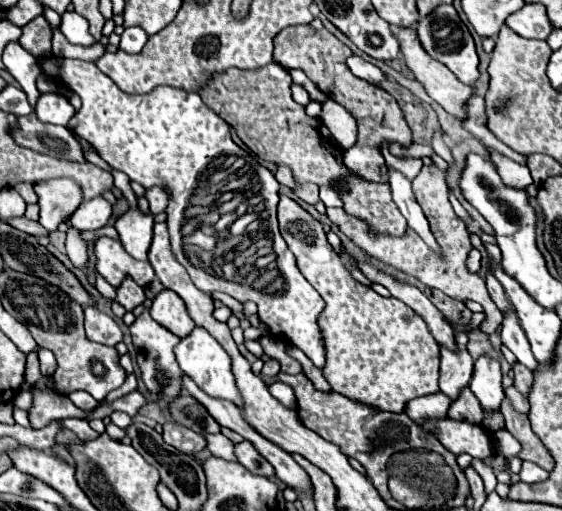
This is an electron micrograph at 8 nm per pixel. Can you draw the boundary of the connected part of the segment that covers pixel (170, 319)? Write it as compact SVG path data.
M162 289L156 297L154 303L150 307L150 315L164 325L166 329L170 329L174 335L182 337L188 335L194 329L194 321L190 319L186 305L182 303L182 299L178 299L178 295L174 295L174 291L170 289Z

